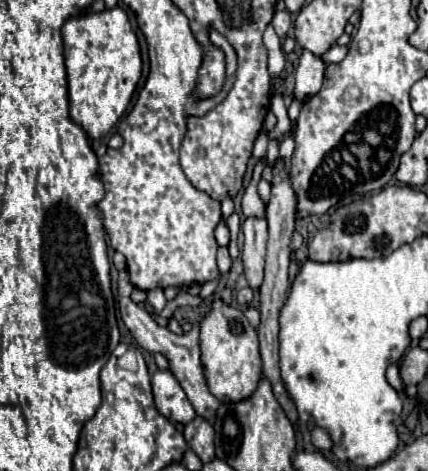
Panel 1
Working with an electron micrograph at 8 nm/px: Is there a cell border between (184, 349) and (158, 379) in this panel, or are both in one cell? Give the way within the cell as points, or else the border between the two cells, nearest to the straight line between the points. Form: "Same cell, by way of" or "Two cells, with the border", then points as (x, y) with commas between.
Two cells, with the border (168, 370), (173, 373), (175, 379), (181, 384), (183, 391), (187, 394), (187, 399), (195, 408), (197, 416)

